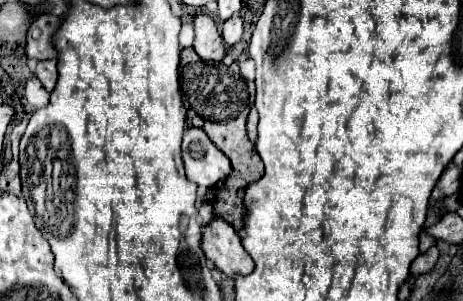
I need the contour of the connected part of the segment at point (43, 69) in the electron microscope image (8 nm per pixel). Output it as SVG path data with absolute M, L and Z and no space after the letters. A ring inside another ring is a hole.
M44 60L44 62L38 62L34 74L36 74L36 78L42 82L42 86L46 88L46 92L52 92L52 90L54 90L54 84L56 84L56 78L58 78L56 60Z

